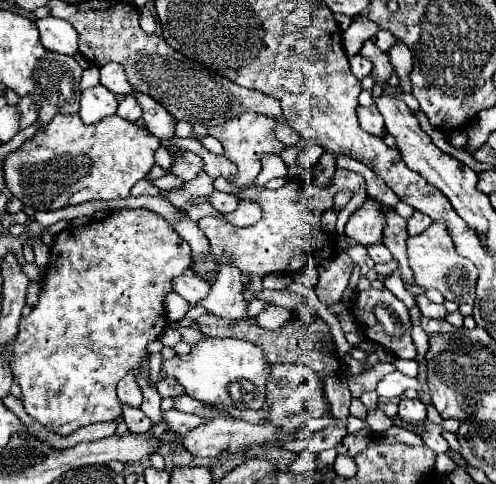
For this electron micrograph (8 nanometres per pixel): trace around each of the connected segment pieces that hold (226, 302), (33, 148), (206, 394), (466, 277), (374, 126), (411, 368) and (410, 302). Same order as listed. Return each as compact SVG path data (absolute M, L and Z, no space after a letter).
M222 261L220 273L210 285L208 297L204 297L204 301L198 301L194 307L204 307L206 313L228 321L246 321L250 317L246 313L248 303L242 297L242 289L240 271L228 261Z
M78 113L58 115L32 139L24 141L14 153L8 153L4 157L4 181L10 193L18 197L24 207L32 207L36 211L56 211L88 201L126 199L132 185L144 179L144 175L154 165L154 151L158 149L158 145L160 141L146 127L138 127L136 123L126 121L118 115L104 117L102 121L92 125L84 125Z
M202 337L190 353L176 355L174 359L162 361L162 373L166 377L174 377L178 385L184 387L186 395L198 399L202 403L224 405L224 407L258 407L264 403L264 385L268 379L268 369L264 361L264 353L260 347L238 341L238 339L210 339Z
M432 223L424 233L416 237L408 237L408 265L414 273L414 281L424 289L438 289L444 299L454 303L474 303L476 299L476 277L478 269L472 261L456 255L454 243L446 231L444 223Z
M372 103L370 107L356 107L356 115L358 115L358 123L364 131L384 137L384 117L380 115L378 107Z
M394 359L394 365L400 373L408 375L408 377L416 377L418 375L418 363L416 361L406 361L406 359Z
M398 269L395 270L391 277L384 282L384 286L400 299L408 309L415 304L415 299L405 288Z

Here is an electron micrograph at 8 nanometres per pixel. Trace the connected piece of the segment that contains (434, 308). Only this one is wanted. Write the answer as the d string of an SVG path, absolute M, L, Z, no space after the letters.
M418 295L418 297L416 297L416 305L418 305L420 313L426 315L426 317L430 317L430 319L444 319L444 315L446 315L444 305L432 303L426 295Z

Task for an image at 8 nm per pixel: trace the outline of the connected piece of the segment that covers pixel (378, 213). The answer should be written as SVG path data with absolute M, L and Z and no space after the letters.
M368 199L360 209L356 209L350 215L346 223L346 235L354 239L354 243L368 247L382 241L384 225L386 225L386 217L380 209L380 203Z

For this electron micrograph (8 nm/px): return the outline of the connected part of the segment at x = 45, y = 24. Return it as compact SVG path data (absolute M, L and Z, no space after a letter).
M46 17L46 19L38 19L36 25L40 31L40 41L48 51L54 51L60 55L78 53L78 33L64 19Z

